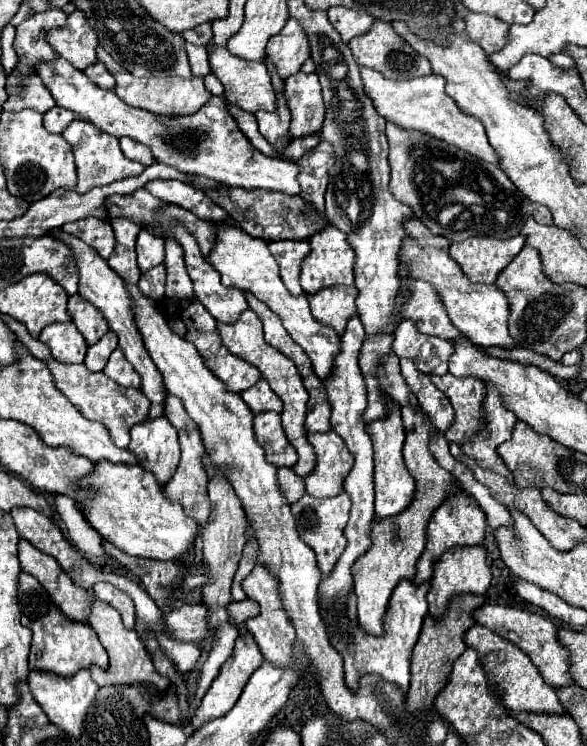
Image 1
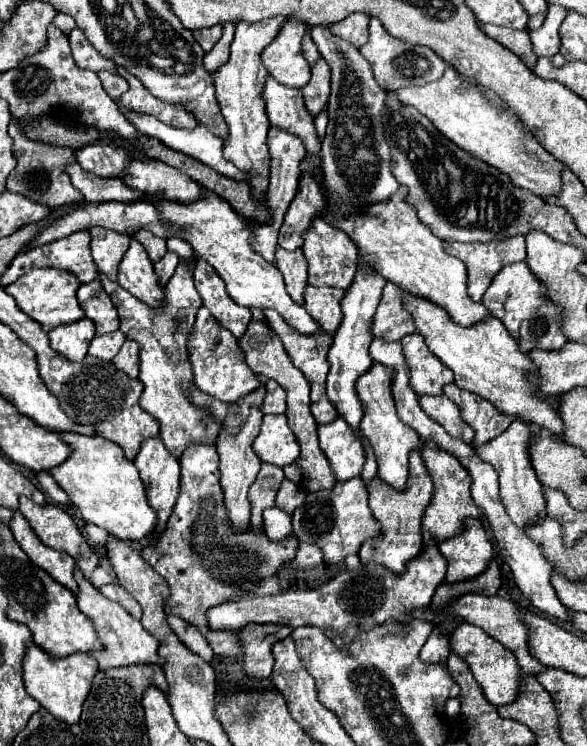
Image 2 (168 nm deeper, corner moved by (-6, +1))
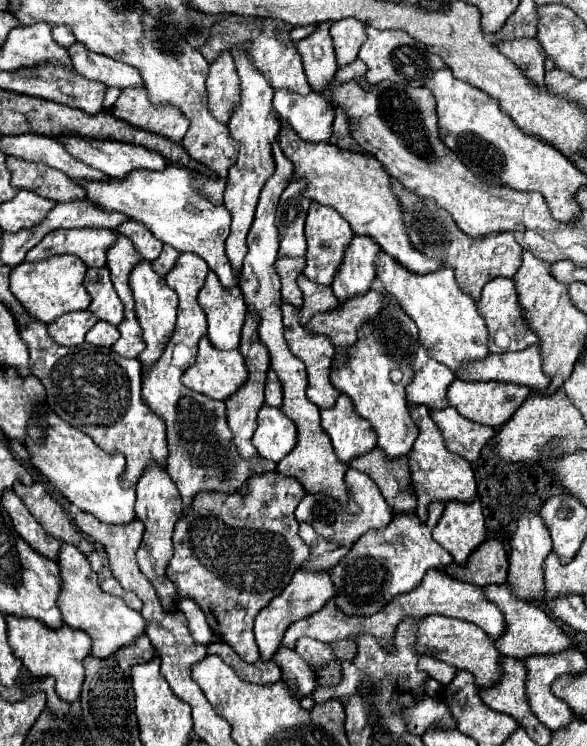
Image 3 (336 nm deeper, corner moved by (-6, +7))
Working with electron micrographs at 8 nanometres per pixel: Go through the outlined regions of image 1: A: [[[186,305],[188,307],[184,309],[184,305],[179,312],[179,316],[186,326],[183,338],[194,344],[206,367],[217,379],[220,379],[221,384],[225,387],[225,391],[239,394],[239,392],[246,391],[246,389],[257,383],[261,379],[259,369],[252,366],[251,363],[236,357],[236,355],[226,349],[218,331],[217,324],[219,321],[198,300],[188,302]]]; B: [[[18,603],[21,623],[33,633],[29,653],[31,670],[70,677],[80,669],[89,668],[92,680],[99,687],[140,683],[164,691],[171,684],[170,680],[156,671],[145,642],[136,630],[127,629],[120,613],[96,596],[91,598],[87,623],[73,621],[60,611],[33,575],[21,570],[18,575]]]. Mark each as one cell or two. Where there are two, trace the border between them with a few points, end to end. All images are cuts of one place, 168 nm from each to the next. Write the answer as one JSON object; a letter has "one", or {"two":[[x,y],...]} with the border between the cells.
{"A":"one","B":{"two":[[86,624],[95,633],[108,657],[108,664],[105,668],[94,664],[88,667]]}}

